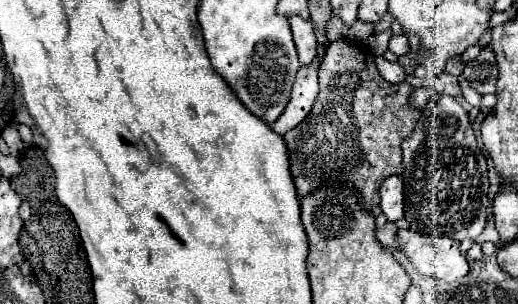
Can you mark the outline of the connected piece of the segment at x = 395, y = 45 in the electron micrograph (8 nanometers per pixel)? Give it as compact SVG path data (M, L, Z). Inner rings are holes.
M393 35L393 37L389 39L389 49L391 49L397 57L407 55L407 53L409 53L409 41L407 41L407 37L405 37L405 35Z

